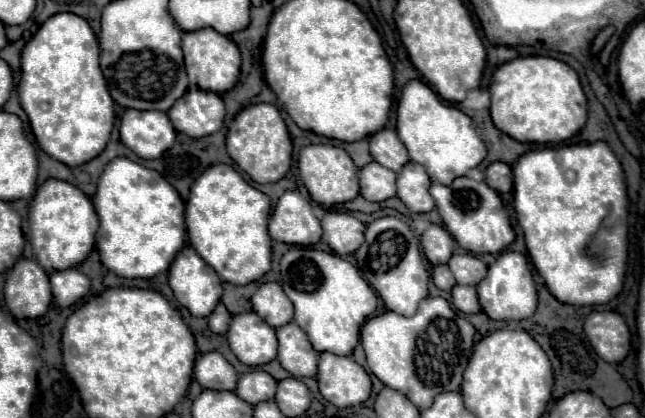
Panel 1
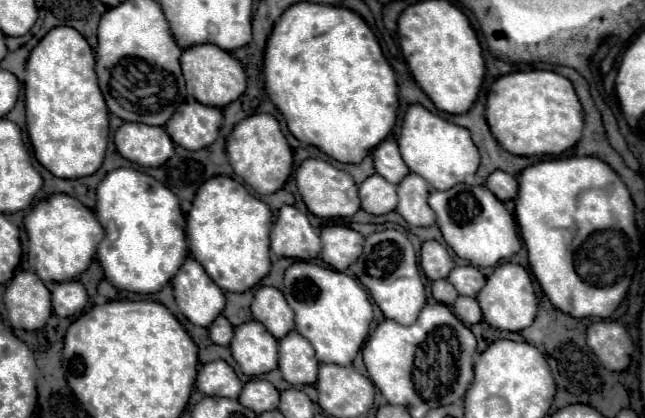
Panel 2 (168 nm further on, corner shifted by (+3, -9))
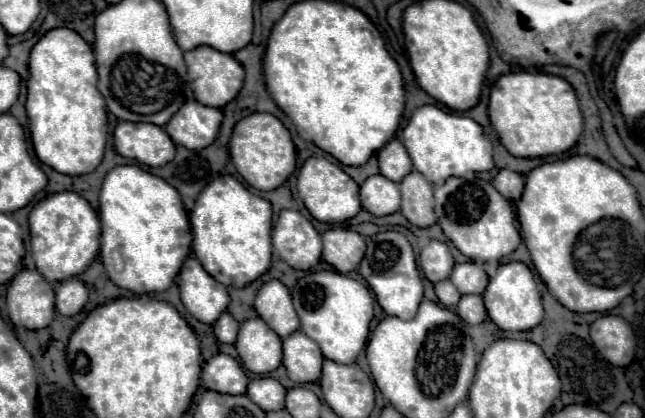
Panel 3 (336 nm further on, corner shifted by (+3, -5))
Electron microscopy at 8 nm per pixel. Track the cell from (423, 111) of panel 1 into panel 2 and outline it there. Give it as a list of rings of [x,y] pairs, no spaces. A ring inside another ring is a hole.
[[[422,105],[408,107],[398,145],[400,145],[402,159],[406,161],[410,171],[424,177],[438,191],[446,191],[448,187],[462,183],[466,175],[476,173],[480,165],[480,153],[472,143],[470,131],[466,127],[460,127],[456,123],[450,123],[430,113]]]

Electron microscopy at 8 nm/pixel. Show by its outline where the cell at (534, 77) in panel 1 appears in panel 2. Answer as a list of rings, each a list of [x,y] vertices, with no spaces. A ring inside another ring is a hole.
[[[516,71],[494,81],[486,119],[496,141],[514,155],[560,155],[582,137],[584,115],[572,83],[554,71]]]

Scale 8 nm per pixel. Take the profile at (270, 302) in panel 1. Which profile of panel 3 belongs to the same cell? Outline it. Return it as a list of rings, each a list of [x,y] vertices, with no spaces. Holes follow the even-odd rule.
[[[276,279],[264,283],[258,289],[254,309],[282,339],[300,327],[298,315],[292,305],[292,297],[288,289]]]

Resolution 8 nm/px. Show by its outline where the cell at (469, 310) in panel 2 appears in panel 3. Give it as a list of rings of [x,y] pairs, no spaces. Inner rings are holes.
[[[462,295],[456,313],[468,323],[468,325],[478,325],[486,319],[486,307],[482,303],[480,295]]]

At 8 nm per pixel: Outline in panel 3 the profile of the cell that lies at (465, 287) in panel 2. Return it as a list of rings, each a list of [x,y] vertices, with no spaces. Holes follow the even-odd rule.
[[[466,261],[466,263],[454,265],[450,279],[452,279],[452,283],[456,283],[456,287],[462,295],[466,295],[466,293],[482,295],[484,287],[488,285],[488,275],[484,273],[484,269],[478,261]]]

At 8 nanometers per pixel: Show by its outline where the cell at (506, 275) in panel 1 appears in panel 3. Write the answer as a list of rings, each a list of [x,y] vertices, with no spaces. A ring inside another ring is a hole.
[[[524,263],[500,265],[496,275],[490,279],[482,297],[484,297],[488,317],[504,331],[526,331],[526,329],[540,325],[540,321],[542,321],[544,309],[542,309],[540,291],[536,287],[532,271]]]

